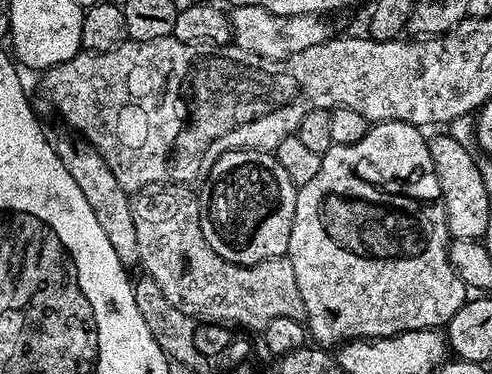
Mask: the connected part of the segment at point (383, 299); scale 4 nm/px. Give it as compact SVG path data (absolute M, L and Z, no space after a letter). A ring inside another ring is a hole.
M395 119L385 123L372 123L366 137L362 141L354 141L350 145L333 143L330 150L320 157L320 168L315 177L306 181L306 185L298 188L296 193L296 208L290 229L290 245L286 258L294 265L294 277L298 281L298 293L302 293L304 319L306 330L317 344L332 349L341 343L349 343L352 339L377 339L390 337L407 331L418 329L440 329L462 309L462 305L469 298L469 288L454 273L448 256L448 214L444 211L440 200L440 182L438 173L434 169L432 154L428 148L429 140L424 139L425 132L412 123L403 123Z

